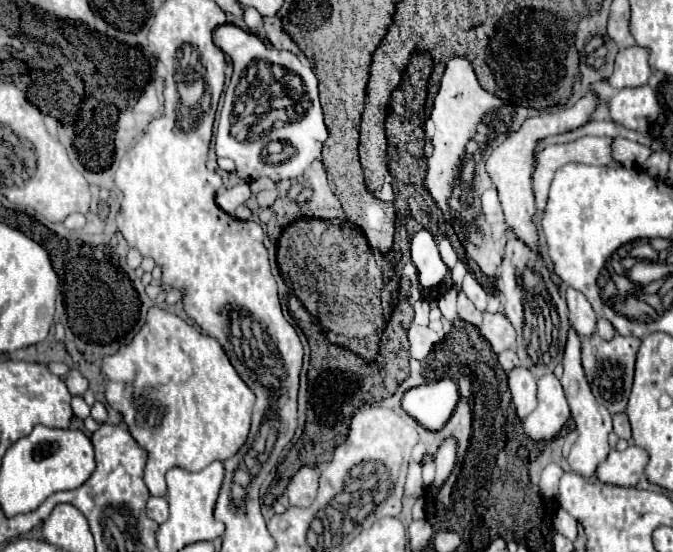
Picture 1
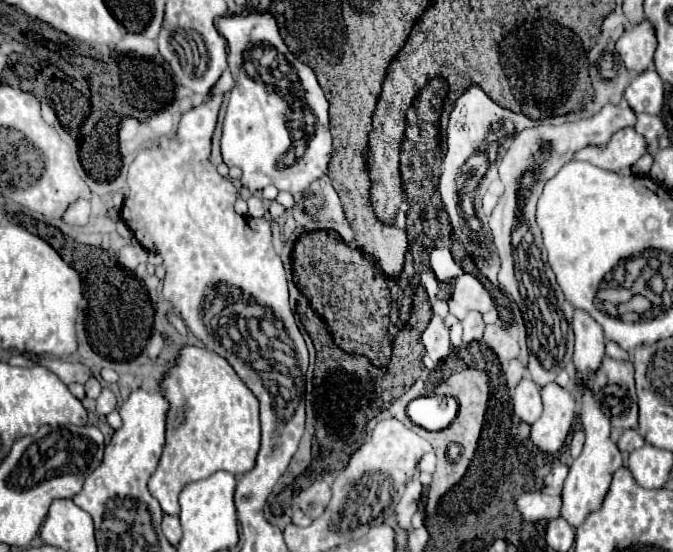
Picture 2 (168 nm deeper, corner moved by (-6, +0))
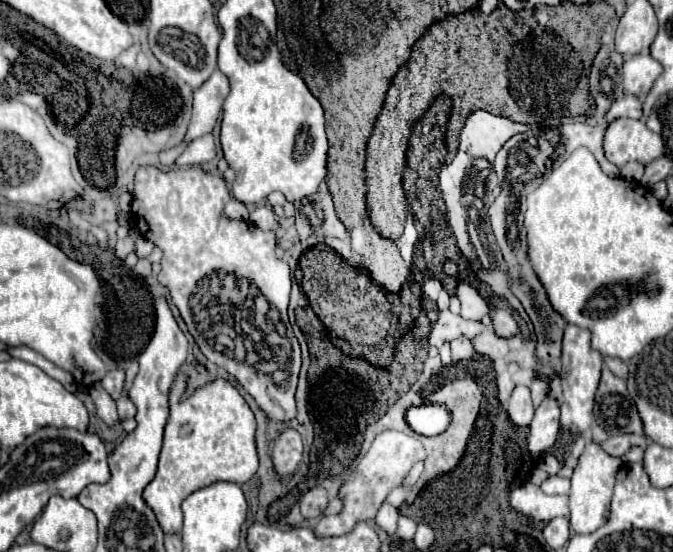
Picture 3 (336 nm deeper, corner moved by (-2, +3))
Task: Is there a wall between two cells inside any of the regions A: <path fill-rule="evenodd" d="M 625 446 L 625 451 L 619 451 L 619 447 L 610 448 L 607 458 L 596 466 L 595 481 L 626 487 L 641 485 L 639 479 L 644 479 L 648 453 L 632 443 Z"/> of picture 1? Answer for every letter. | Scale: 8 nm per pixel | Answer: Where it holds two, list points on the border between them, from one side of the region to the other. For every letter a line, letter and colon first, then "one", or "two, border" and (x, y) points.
A: one

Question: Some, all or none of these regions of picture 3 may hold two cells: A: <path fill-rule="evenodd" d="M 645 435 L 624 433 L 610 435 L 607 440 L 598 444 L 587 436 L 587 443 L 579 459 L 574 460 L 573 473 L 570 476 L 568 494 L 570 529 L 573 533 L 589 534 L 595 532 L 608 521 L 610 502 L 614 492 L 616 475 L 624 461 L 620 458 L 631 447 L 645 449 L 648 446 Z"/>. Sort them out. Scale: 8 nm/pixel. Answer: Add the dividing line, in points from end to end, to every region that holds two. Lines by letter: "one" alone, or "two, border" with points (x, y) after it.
A: two, border (600, 443), (601, 448), (606, 453), (619, 457)

